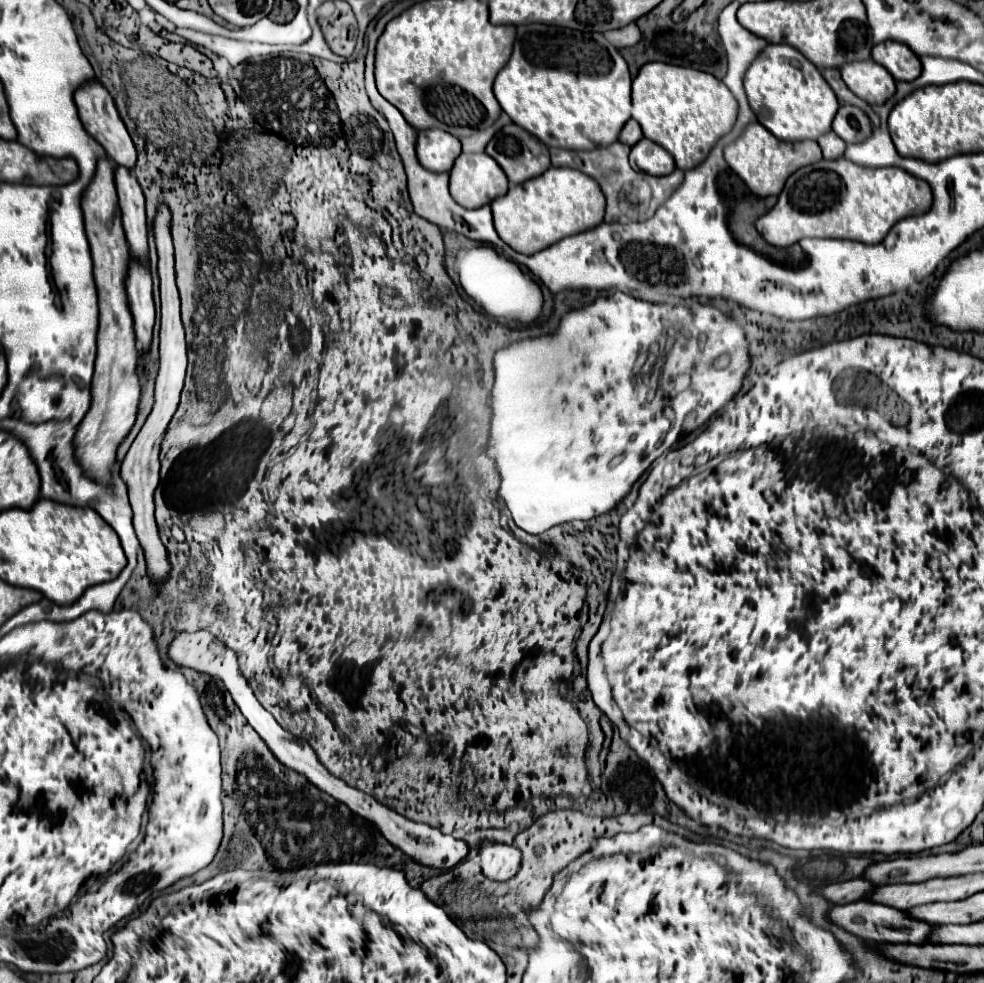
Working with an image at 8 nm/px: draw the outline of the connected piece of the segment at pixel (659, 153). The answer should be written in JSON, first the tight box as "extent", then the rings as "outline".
{"extent":[630,138,676,176],"outline":[[[646,138],[638,140],[638,144],[632,146],[630,164],[634,170],[640,170],[652,176],[666,176],[676,168],[674,158],[660,144],[654,144],[652,140],[646,140]]]}

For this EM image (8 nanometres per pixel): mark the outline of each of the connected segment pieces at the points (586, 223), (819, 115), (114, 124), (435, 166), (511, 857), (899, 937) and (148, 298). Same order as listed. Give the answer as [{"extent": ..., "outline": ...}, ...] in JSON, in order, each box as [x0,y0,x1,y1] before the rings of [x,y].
[{"extent":[490,166,606,254],"outline":[[[550,166],[544,174],[526,180],[524,184],[510,186],[508,194],[496,198],[490,206],[498,236],[512,250],[520,254],[534,254],[566,236],[598,226],[604,220],[606,198],[602,196],[598,182],[584,172]]]},{"extent":[744,44,840,142],"outline":[[[768,44],[748,68],[744,88],[760,124],[784,142],[816,140],[826,134],[832,130],[832,120],[840,108],[820,70],[790,44]]]},{"extent":[74,80,136,170],"outline":[[[96,80],[86,82],[84,86],[80,86],[74,92],[74,102],[78,106],[78,116],[80,116],[86,132],[106,150],[110,160],[114,160],[118,166],[126,166],[126,168],[132,170],[134,164],[136,164],[136,148],[134,148],[134,142],[132,142],[124,122],[120,120],[120,116],[116,112],[116,106],[114,106],[114,100],[106,92],[106,88]]]},{"extent":[416,130,460,172],"outline":[[[442,130],[418,132],[416,154],[420,164],[432,172],[450,172],[454,160],[460,156],[460,140]]]},{"extent":[480,842,522,882],"outline":[[[492,842],[492,858],[480,858],[480,860],[482,860],[482,872],[486,878],[504,882],[504,880],[510,880],[514,872],[518,872],[522,854],[514,846]]]},{"extent":[828,900,930,944],"outline":[[[856,900],[844,906],[832,906],[828,912],[830,920],[834,924],[838,924],[840,928],[844,928],[846,932],[866,940],[866,942],[876,942],[876,944],[924,944],[928,934],[930,934],[930,926],[922,924],[920,920],[912,920],[908,916],[904,916],[904,912],[894,910],[890,906],[882,906],[870,900]]]},{"extent":[126,258,154,352],"outline":[[[134,258],[126,278],[126,292],[128,292],[130,312],[134,316],[136,338],[142,344],[142,352],[148,352],[150,340],[152,340],[152,328],[154,328],[152,278],[150,278],[150,270],[138,264]]]}]

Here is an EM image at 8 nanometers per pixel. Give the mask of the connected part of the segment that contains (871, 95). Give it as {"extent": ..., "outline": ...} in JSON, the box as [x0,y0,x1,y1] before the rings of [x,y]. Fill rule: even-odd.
{"extent":[840,60,896,106],"outline":[[[874,60],[844,64],[840,72],[846,86],[872,106],[884,104],[896,92],[896,80],[890,76],[890,72],[886,72],[886,68],[874,64]]]}

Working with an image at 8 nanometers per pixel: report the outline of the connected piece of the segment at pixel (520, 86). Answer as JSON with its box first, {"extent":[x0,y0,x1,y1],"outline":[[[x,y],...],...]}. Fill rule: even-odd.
{"extent":[494,24,630,150],"outline":[[[548,24],[518,26],[510,62],[494,80],[494,94],[514,124],[528,130],[548,148],[590,150],[612,144],[630,120],[630,72],[620,52],[600,32],[578,32]]]}

